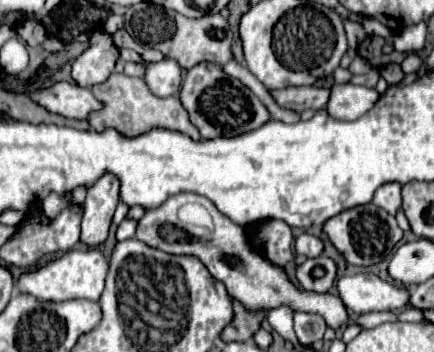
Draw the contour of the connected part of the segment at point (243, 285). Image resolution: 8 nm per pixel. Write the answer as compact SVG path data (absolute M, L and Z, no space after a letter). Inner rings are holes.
M180 193L170 199L166 199L160 207L146 209L146 215L138 221L138 239L146 243L152 249L160 249L170 255L192 255L204 263L204 267L210 271L210 275L226 285L226 291L230 297L244 303L248 309L274 309L278 305L288 305L294 311L306 311L306 313L318 313L324 317L326 325L332 329L346 325L346 309L344 303L340 303L340 297L330 293L310 293L310 291L298 291L284 275L284 269L278 265L272 265L268 259L264 259L260 253L256 253L246 233L240 225L232 223L226 215L220 215L216 211L214 203L192 193ZM198 203L212 215L212 227L202 227L194 223L180 221L178 213L182 207Z

